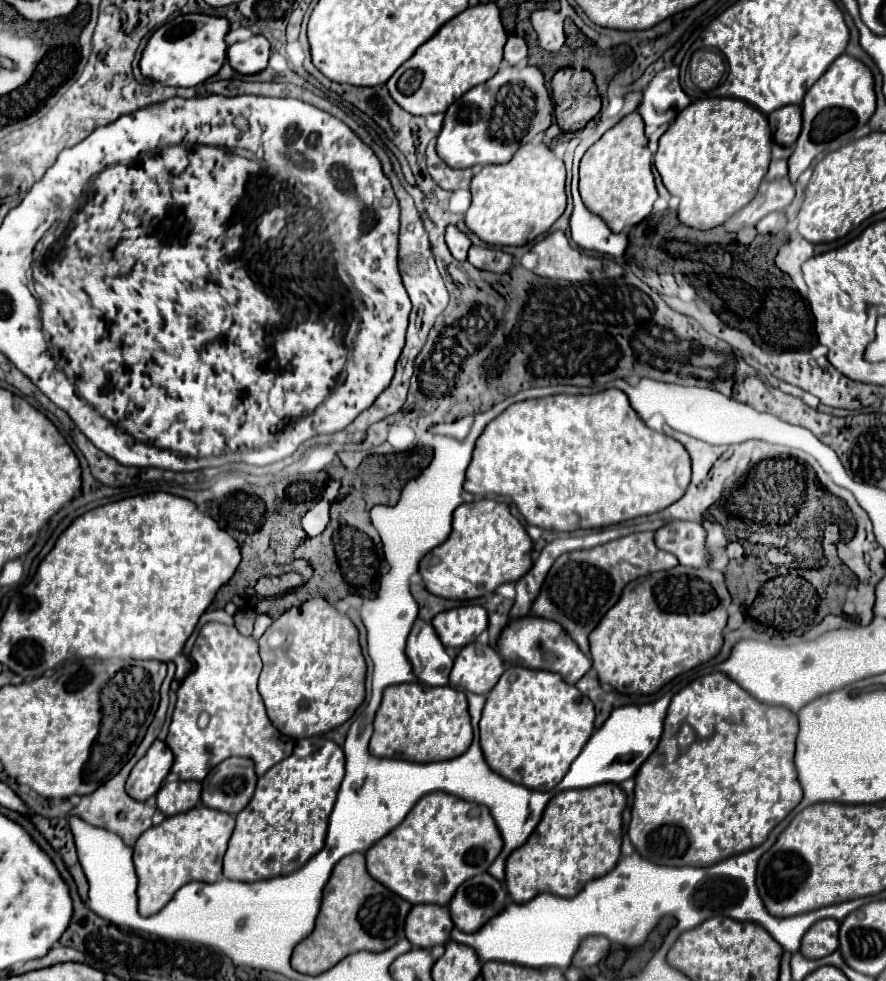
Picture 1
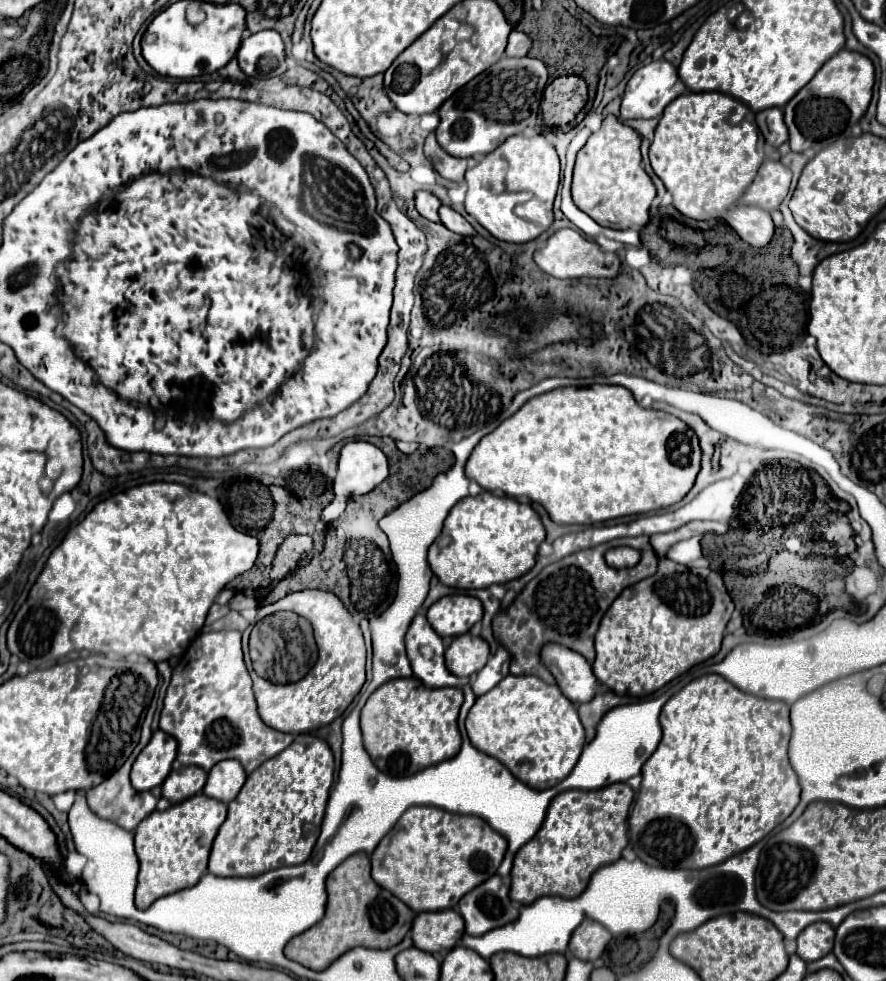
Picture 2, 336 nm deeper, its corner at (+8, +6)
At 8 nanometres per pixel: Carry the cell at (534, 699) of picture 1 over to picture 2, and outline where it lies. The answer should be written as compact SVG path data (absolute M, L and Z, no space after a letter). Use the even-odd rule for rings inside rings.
M507 675L491 691L477 697L475 705L467 715L465 729L471 743L479 751L499 759L519 781L533 789L553 787L563 781L575 767L585 745L585 731L579 721L577 707L561 693L557 685L549 685L535 675Z

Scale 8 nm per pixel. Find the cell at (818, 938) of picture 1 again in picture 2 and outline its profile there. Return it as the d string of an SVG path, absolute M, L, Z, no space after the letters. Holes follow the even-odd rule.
M811 923L797 937L797 955L803 961L817 961L833 949L835 929L829 923Z

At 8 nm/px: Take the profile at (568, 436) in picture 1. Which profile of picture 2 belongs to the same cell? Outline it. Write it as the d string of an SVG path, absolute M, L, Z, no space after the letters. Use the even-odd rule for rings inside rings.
M591 385L561 387L529 399L515 415L477 443L467 459L465 475L484 490L500 490L509 497L525 495L543 505L555 523L591 525L679 503L693 487L699 465L697 435L683 421L663 411L639 407L625 387Z

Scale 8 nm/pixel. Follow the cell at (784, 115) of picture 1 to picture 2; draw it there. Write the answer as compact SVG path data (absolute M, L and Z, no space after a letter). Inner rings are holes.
M779 107L765 109L757 113L757 125L765 137L765 141L773 147L779 147L787 141L787 127L783 121L783 111Z

